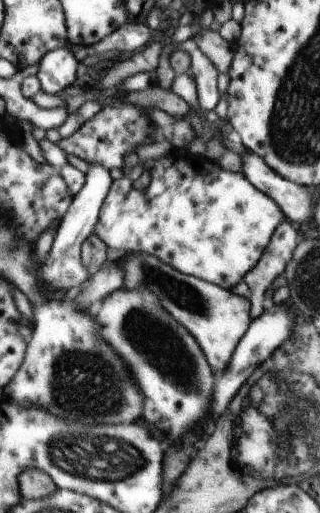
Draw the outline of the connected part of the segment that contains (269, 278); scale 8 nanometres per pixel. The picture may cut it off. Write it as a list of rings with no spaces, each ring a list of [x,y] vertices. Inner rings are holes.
[[[284,219],[276,226],[275,233],[271,235],[270,244],[263,251],[264,259],[258,259],[256,267],[251,267],[243,275],[243,281],[250,293],[251,319],[258,317],[261,312],[261,301],[264,291],[272,285],[272,281],[282,274],[285,265],[290,261],[292,249],[300,241],[295,231]]]

